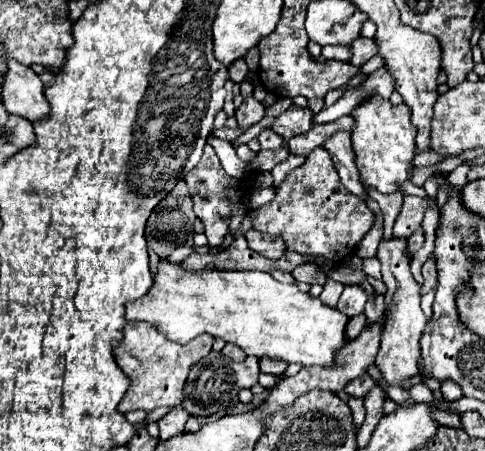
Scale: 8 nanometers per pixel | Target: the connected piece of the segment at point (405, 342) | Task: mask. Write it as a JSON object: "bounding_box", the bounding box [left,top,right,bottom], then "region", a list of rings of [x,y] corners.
{"bounding_box":[376,238,426,384],"region":[[[390,238],[388,242],[378,244],[376,258],[382,264],[382,280],[388,288],[386,292],[386,316],[382,322],[382,340],[376,356],[376,366],[382,372],[388,384],[402,384],[406,378],[418,374],[418,356],[420,356],[420,336],[426,326],[426,316],[420,308],[420,286],[414,282],[410,272],[410,252],[406,238]]]}

